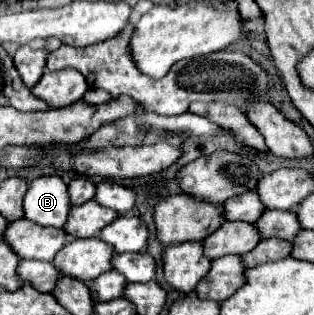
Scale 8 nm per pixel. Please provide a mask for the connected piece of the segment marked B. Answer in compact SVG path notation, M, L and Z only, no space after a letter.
M40 176L30 182L24 198L24 216L42 226L62 228L70 212L68 184L60 176Z

